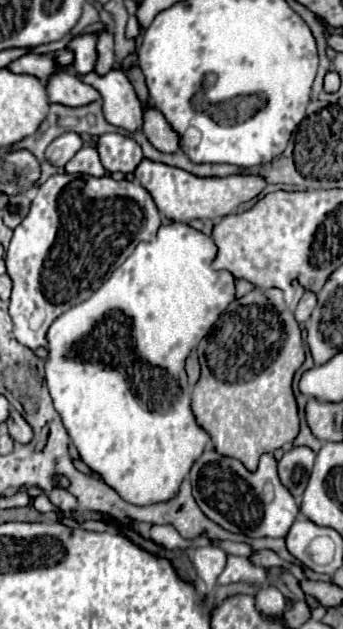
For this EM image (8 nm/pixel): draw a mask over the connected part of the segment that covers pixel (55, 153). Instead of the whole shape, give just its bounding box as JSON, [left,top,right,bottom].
[45,133,83,167]

